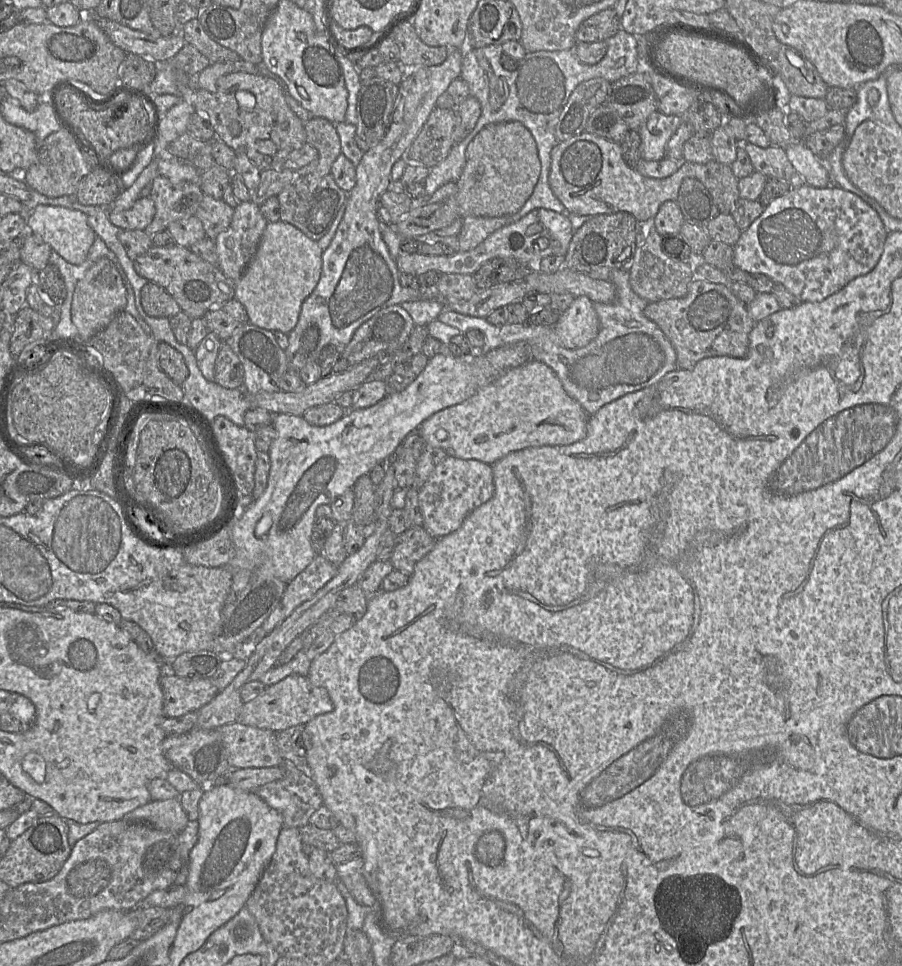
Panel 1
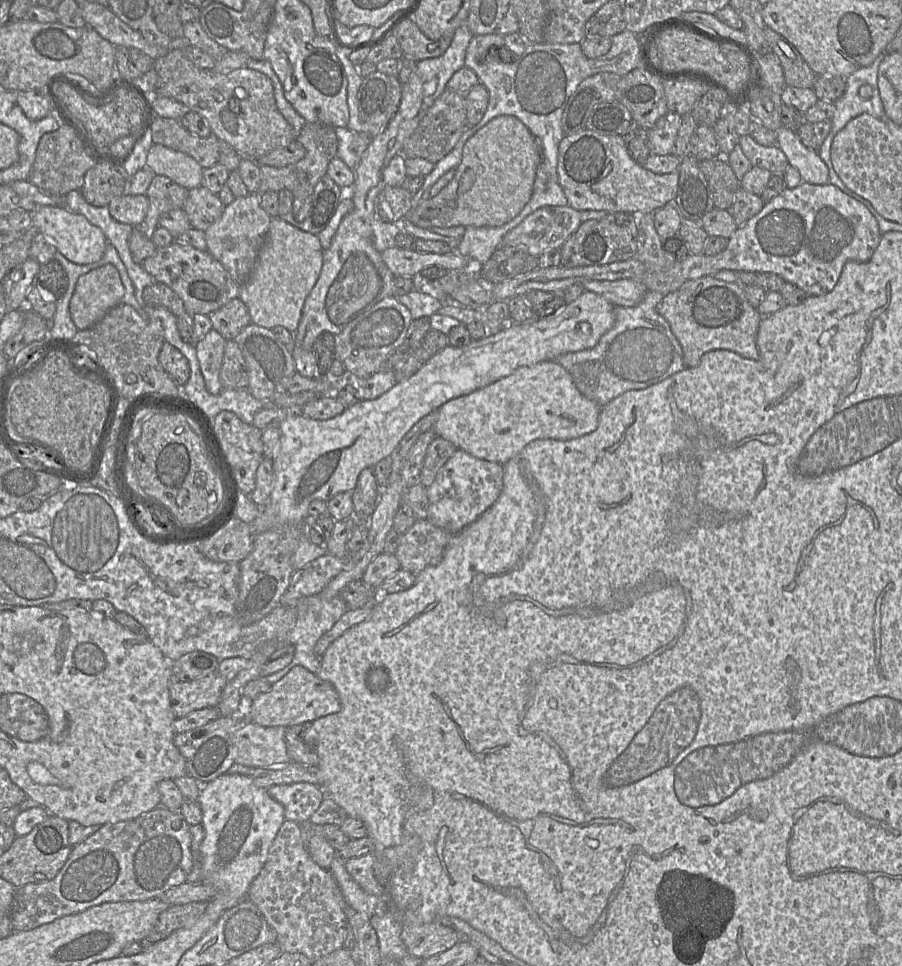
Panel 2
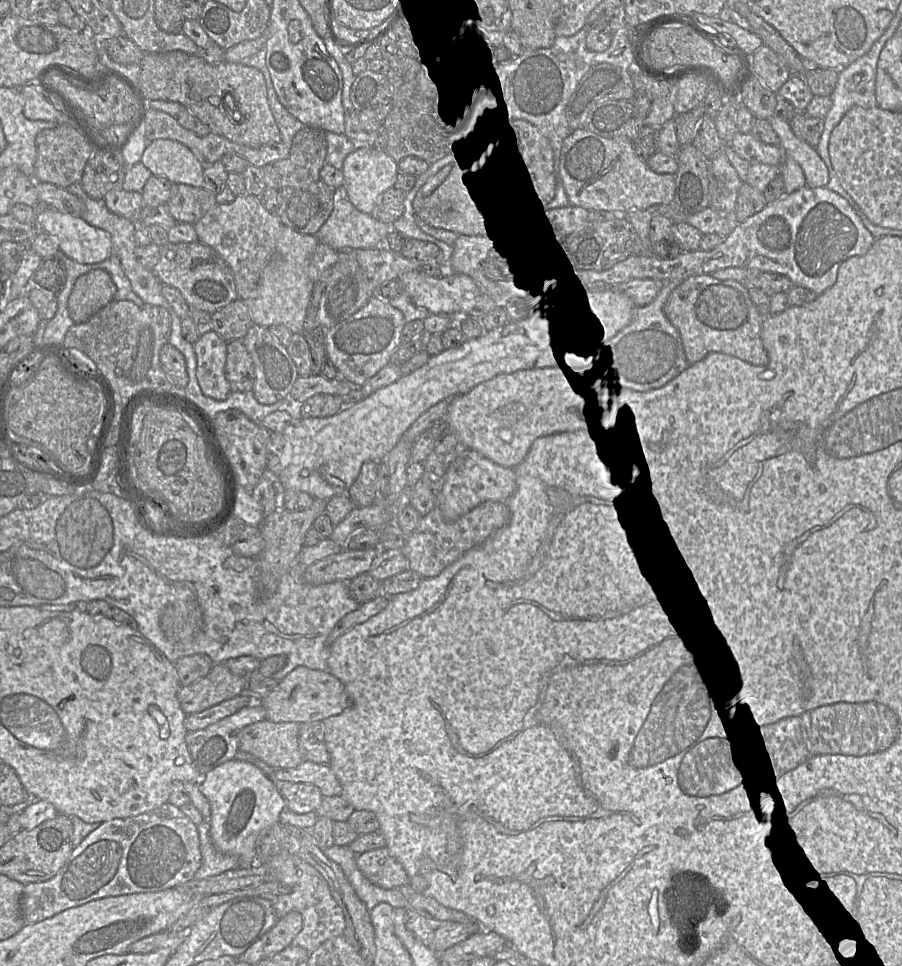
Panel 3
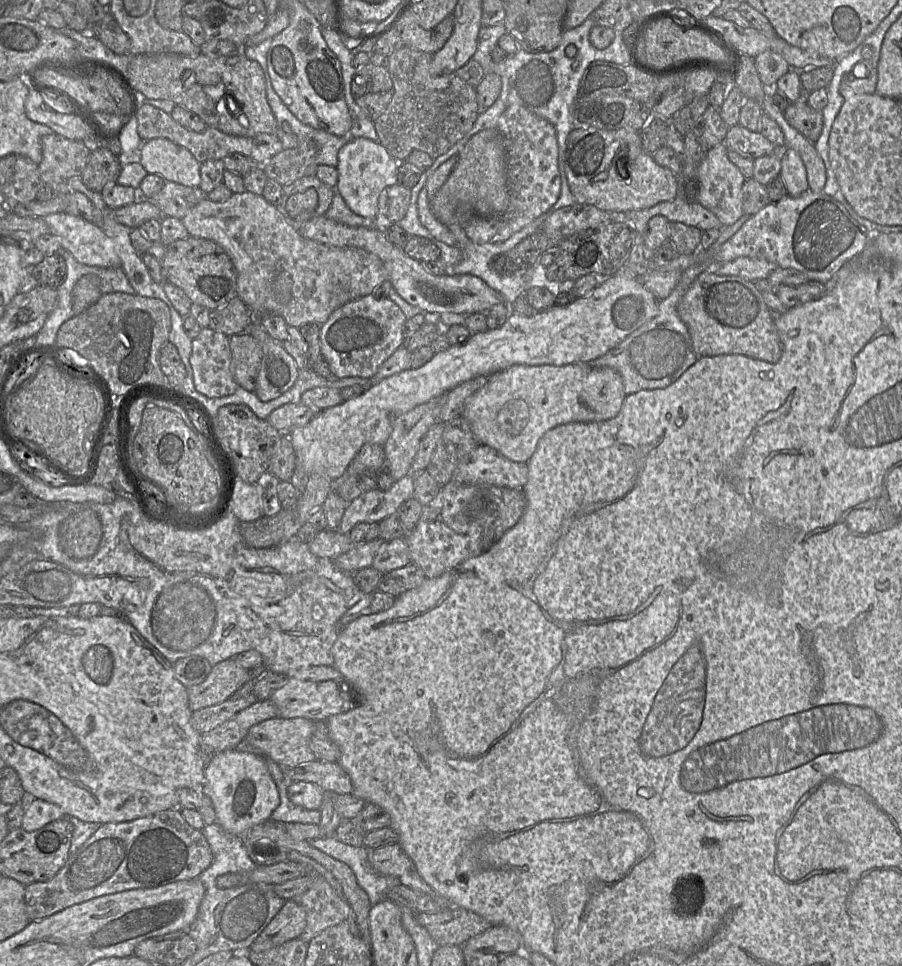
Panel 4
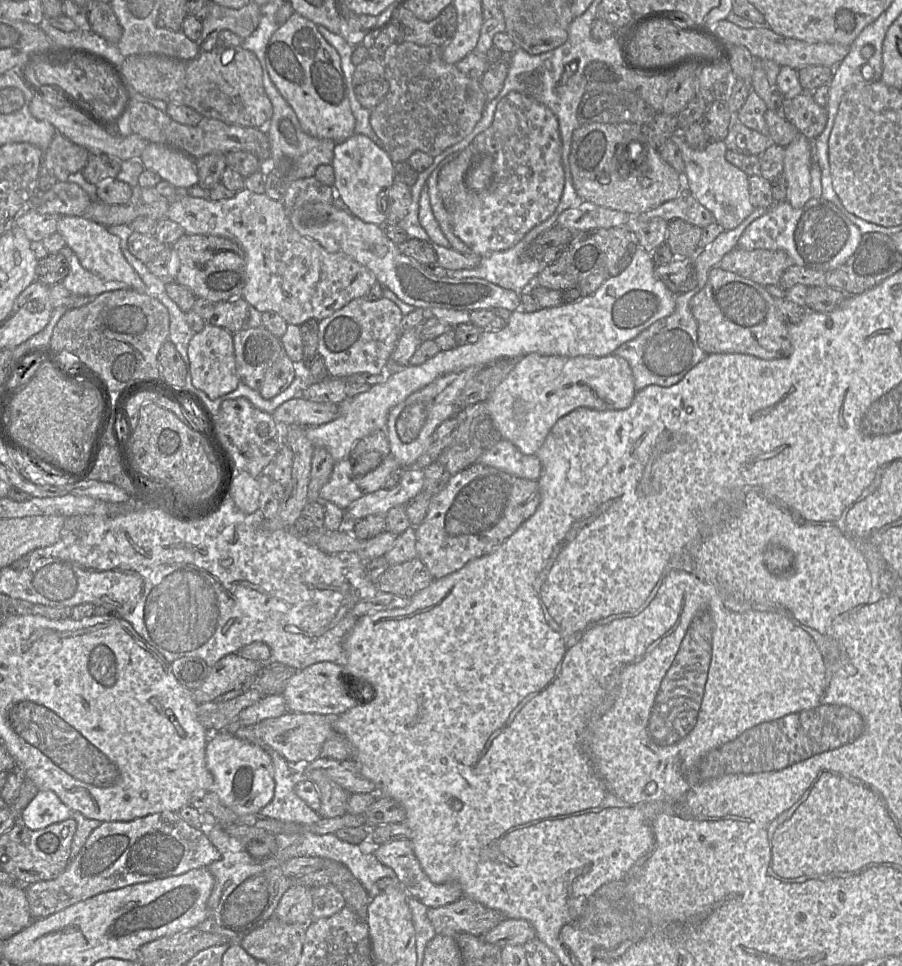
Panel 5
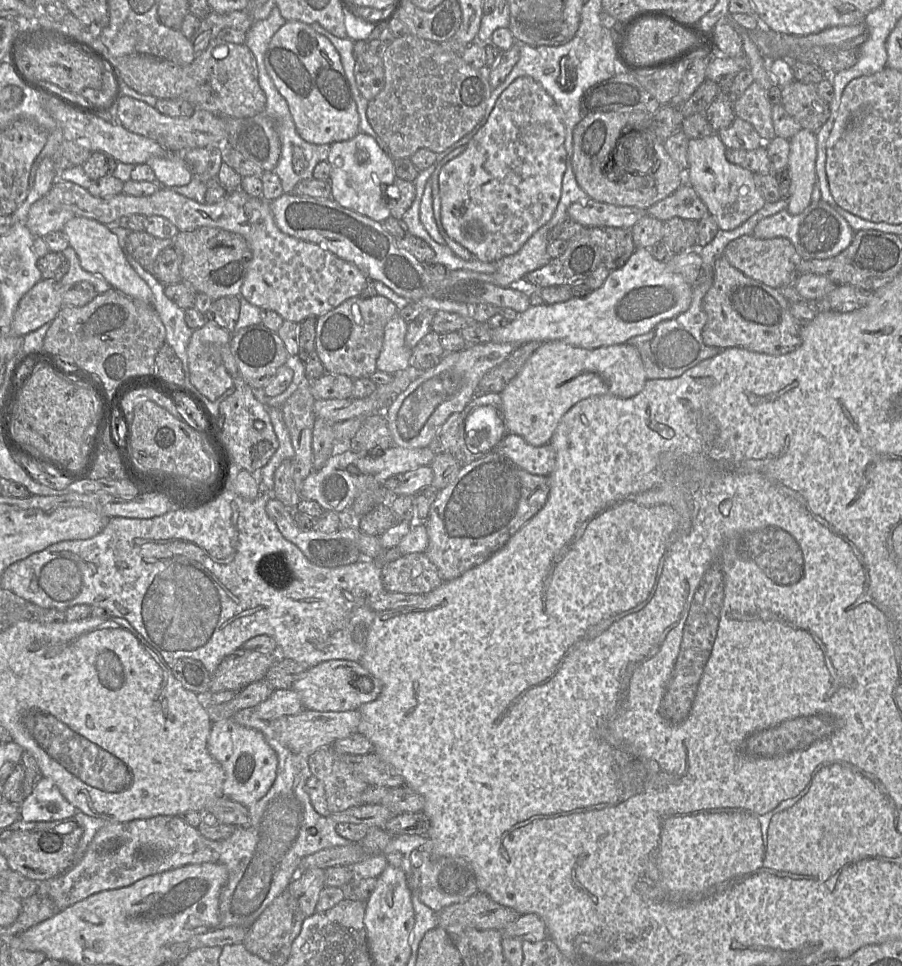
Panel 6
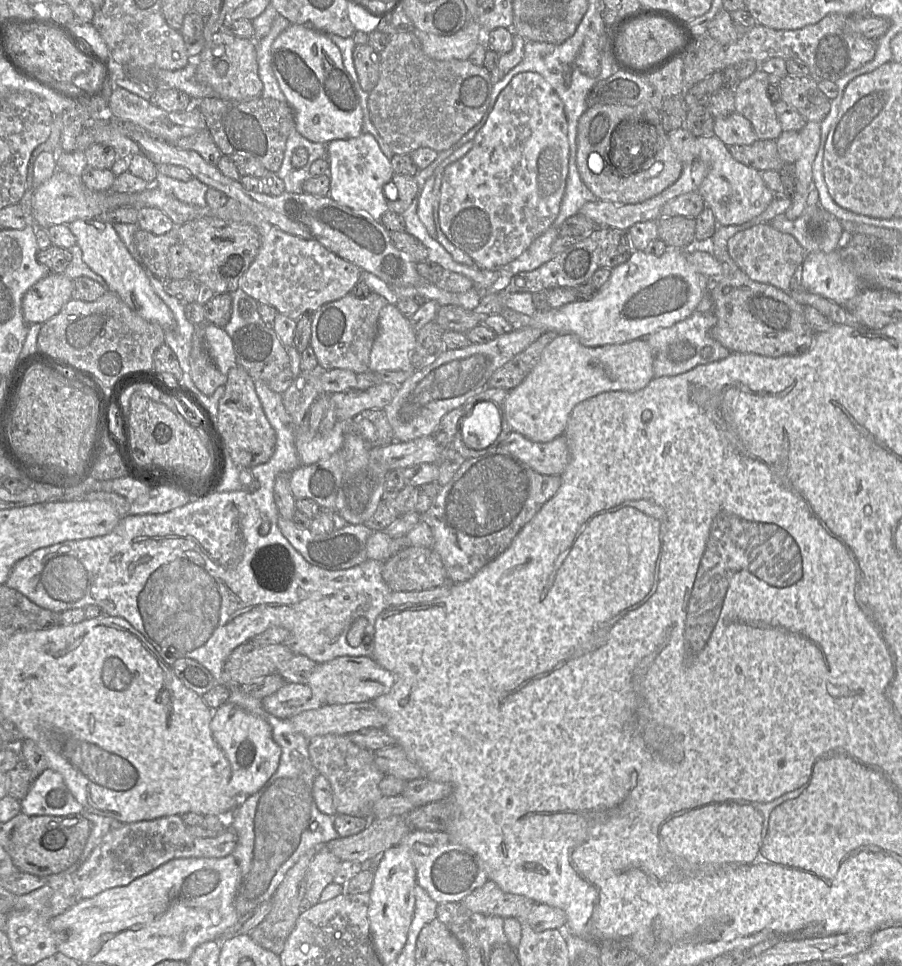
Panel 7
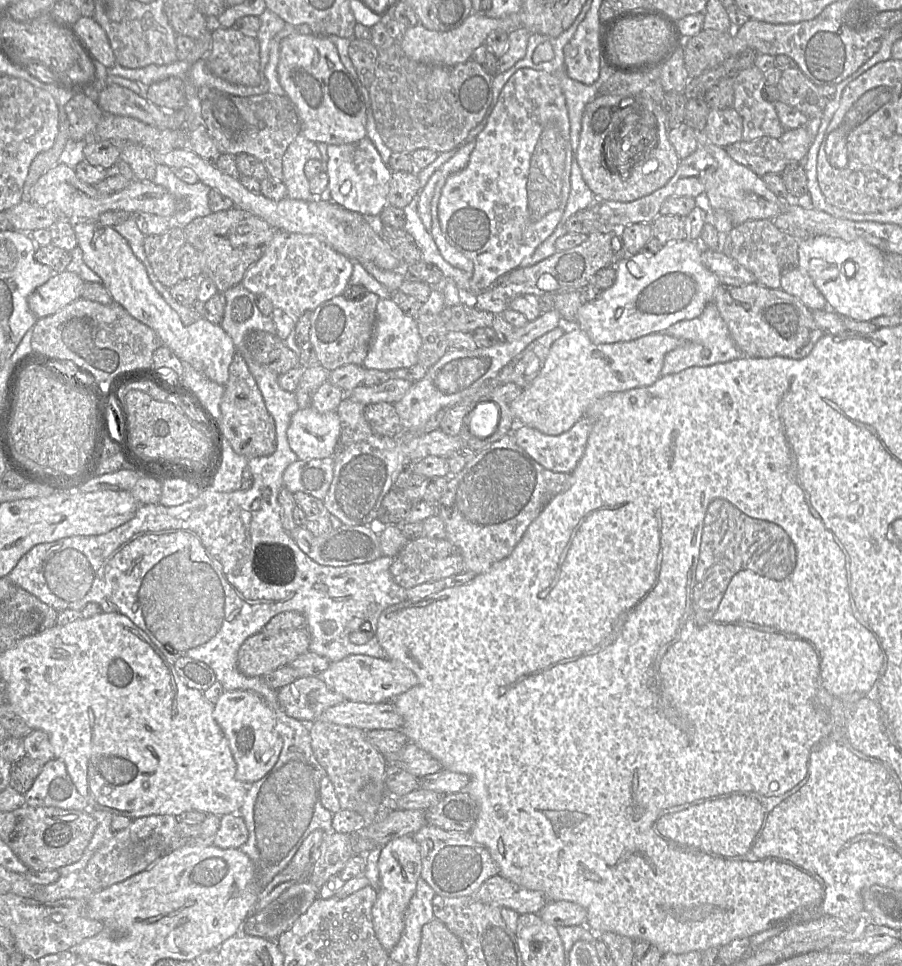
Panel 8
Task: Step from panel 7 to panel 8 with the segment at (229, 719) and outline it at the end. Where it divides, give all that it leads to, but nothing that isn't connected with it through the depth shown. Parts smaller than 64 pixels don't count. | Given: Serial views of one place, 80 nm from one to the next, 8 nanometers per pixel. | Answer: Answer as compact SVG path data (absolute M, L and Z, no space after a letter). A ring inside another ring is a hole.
M246 690L224 691L214 705L213 716L229 742L236 762L237 780L250 785L272 770L283 740L276 730L272 711L256 694Z

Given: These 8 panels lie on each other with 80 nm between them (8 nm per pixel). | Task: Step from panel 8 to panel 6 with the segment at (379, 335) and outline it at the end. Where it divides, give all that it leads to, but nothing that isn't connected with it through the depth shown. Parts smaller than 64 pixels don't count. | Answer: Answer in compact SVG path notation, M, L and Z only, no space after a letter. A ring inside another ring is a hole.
M399 314L386 324L382 350L376 362L378 371L395 374L410 366L412 350L405 343L407 327L408 323Z

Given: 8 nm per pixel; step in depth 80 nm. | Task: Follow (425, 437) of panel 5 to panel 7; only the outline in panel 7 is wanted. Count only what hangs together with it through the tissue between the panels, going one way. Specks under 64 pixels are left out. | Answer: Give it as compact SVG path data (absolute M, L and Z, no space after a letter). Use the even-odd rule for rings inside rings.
M522 326L513 329L510 333L497 335L494 340L488 343L470 344L465 348L447 350L428 367L415 371L400 385L392 402L384 409L392 427L395 441L409 442L420 437L434 435L441 420L448 412L464 406L468 400L483 391L496 370L504 366L544 333L545 331L539 328Z

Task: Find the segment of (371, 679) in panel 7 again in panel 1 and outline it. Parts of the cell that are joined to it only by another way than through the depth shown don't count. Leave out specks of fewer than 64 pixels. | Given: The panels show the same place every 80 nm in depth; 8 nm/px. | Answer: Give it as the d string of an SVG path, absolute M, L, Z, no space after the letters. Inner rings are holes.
M292 674L266 687L261 695L244 703L236 722L280 732L293 726L304 725L314 717L333 709L333 702L324 687L312 684L307 676Z

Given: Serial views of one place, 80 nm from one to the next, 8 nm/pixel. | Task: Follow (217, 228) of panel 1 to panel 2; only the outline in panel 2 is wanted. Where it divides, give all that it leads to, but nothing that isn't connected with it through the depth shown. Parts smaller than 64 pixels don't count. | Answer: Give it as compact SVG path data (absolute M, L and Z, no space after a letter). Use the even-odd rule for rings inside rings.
M204 186L190 189L182 210L192 227L205 231L223 213L225 206L217 194Z

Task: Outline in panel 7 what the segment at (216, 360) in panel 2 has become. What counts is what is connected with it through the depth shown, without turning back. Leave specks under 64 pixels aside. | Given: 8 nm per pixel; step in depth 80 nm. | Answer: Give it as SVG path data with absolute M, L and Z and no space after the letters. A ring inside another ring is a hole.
M198 327L194 332L190 353L190 375L196 387L207 396L227 382L227 375L219 371L209 356L202 339L202 330Z

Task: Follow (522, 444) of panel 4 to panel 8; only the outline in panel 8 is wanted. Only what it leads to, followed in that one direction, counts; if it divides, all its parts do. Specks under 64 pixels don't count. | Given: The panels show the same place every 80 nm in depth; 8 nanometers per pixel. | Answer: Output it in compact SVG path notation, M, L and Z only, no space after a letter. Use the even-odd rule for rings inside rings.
M568 329L568 332L552 344L538 376L510 404L516 425L529 426L546 435L562 434L581 419L587 407L597 399L609 393L653 384L661 377L665 355L681 344L680 339L662 332L648 334L627 342L595 344L583 330Z

